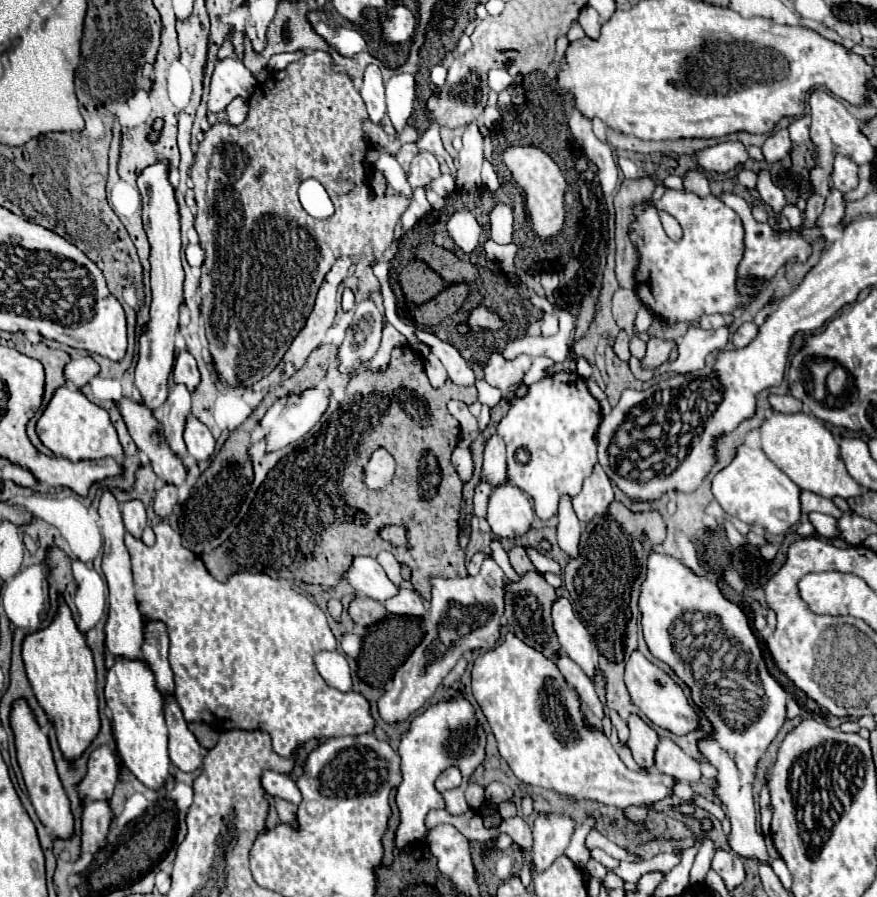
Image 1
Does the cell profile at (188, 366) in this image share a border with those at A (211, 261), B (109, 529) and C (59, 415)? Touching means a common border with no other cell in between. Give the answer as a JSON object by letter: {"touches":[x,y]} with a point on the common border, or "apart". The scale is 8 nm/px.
{"A":"apart","B":"apart","C":"apart"}

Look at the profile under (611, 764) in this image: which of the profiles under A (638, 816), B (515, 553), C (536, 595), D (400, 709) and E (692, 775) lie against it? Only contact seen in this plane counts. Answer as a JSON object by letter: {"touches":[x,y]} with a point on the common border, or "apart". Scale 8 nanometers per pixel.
{"A":{"touches":[636,804]},"B":"apart","C":{"touches":[533,647]},"D":{"touches":[493,646]},"E":{"touches":[663,773]}}

